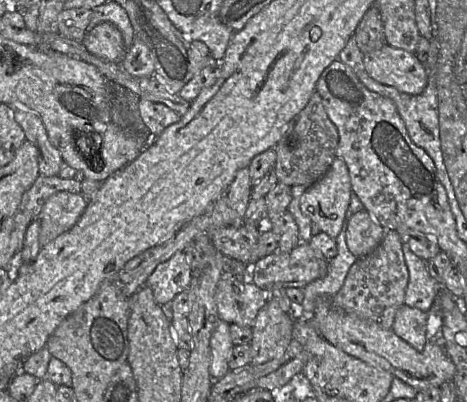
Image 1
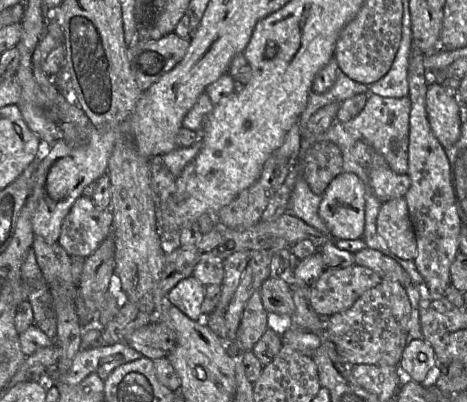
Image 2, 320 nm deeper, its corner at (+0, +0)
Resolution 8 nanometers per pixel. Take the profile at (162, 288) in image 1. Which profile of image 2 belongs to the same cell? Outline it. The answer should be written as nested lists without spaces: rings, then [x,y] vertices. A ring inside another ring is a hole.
[[[194,276],[179,281],[167,294],[166,304],[177,307],[194,321],[202,321],[204,315],[201,305],[204,300],[205,286]]]

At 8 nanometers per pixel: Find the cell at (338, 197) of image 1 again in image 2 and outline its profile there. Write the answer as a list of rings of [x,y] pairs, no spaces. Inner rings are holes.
[[[342,172],[328,184],[318,213],[334,239],[363,238],[365,229],[365,188],[352,172]]]

